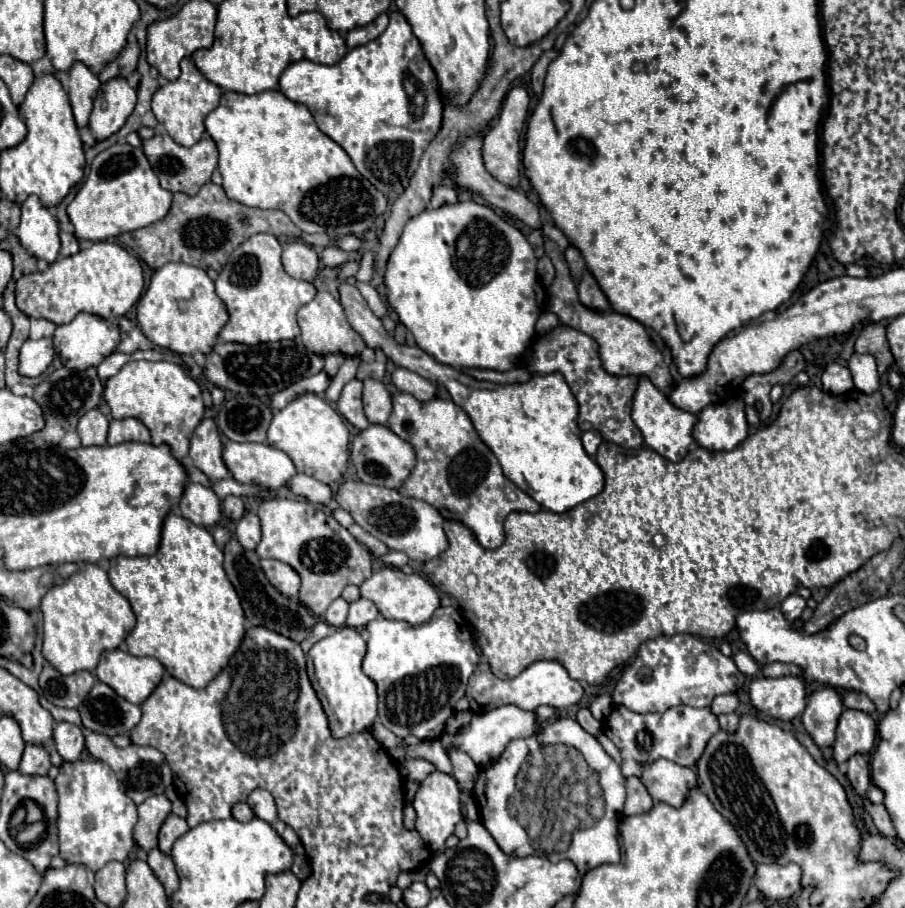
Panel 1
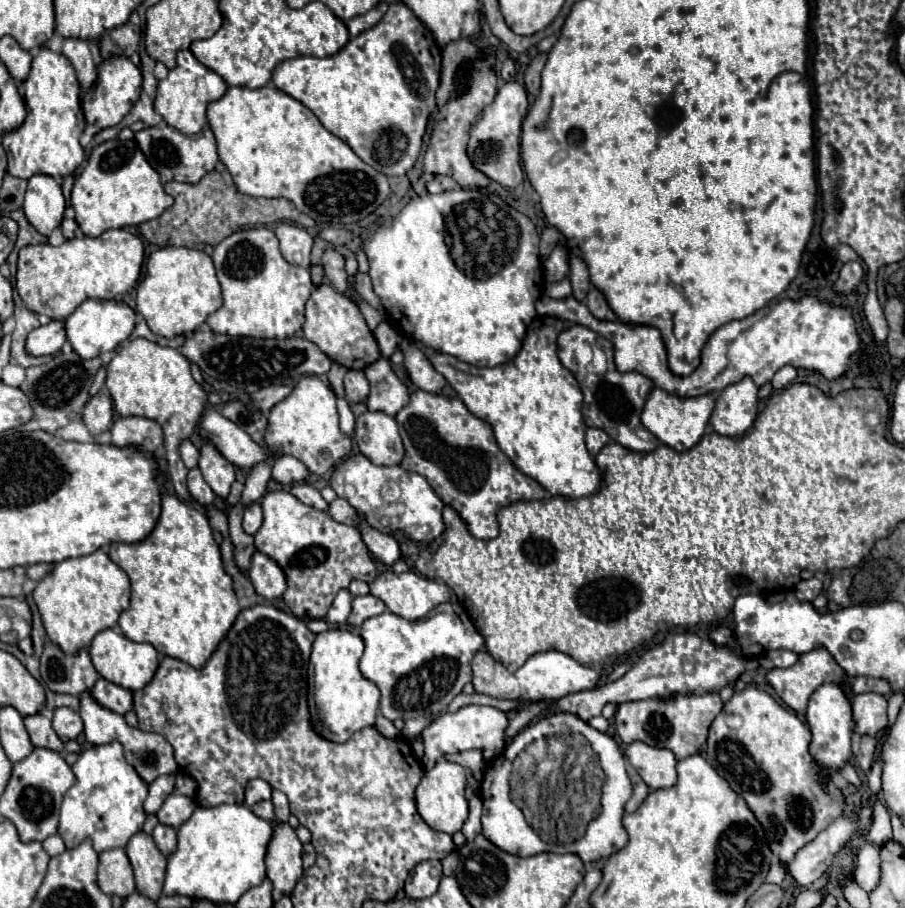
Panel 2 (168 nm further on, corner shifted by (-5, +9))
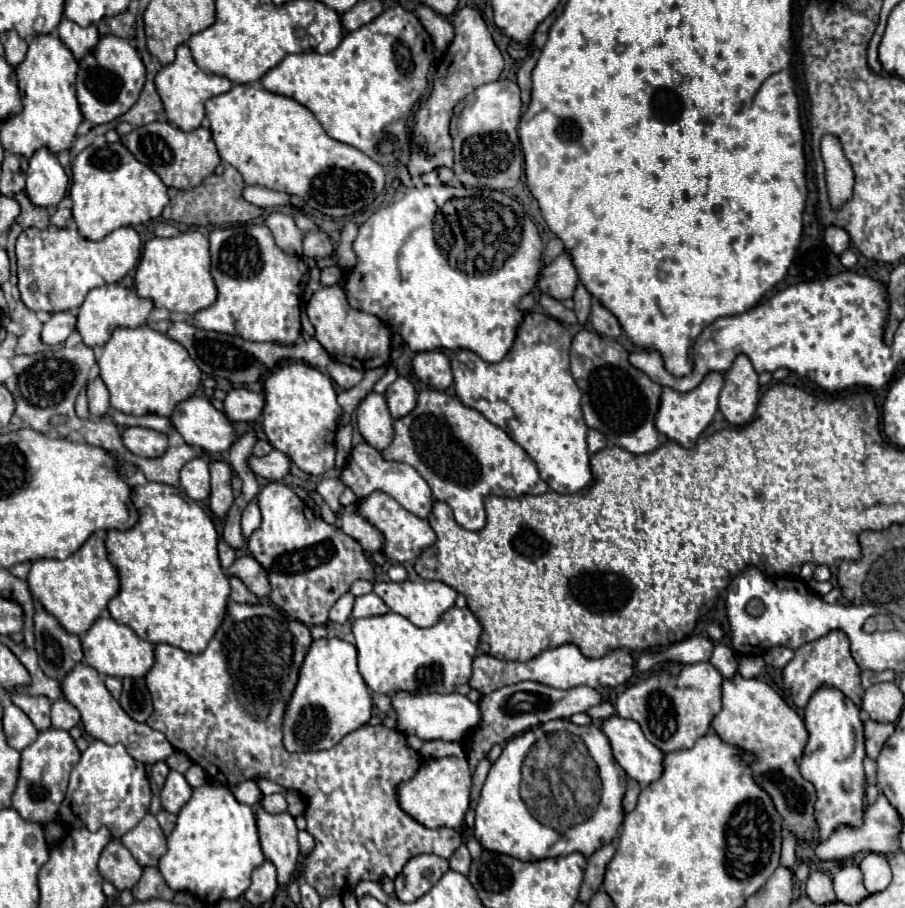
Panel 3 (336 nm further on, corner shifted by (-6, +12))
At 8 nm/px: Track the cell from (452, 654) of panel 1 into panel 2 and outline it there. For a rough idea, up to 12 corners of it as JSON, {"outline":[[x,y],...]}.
{"outline":[[459,604],[363,622],[385,718],[445,710],[483,636]]}

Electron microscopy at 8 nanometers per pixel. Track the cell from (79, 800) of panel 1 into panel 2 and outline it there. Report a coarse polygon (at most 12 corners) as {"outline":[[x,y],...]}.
{"outline":[[119,742],[73,764],[59,834],[97,852],[143,828],[147,782]]}

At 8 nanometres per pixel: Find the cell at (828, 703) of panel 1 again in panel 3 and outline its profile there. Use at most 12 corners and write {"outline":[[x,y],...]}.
{"outline":[[836,687],[806,705],[800,773],[818,839],[862,823],[860,708]]}

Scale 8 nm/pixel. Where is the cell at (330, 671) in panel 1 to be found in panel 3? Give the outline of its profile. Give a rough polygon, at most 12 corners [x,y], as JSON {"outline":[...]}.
{"outline":[[310,645],[284,715],[288,751],[334,747],[372,717],[358,651]]}

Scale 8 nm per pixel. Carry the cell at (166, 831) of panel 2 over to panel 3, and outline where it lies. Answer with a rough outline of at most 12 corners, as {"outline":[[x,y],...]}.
{"outline":[[164,809],[156,815],[162,833],[168,837],[176,827],[176,815]]}

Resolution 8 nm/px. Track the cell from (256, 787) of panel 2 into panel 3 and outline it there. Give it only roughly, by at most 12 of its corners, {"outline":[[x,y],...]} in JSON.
{"outline":[[242,781],[232,789],[240,803],[254,807],[262,791],[256,781]]}

